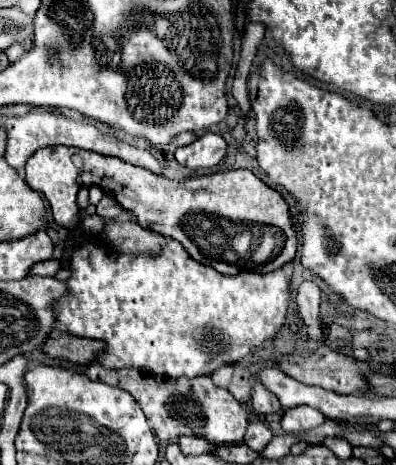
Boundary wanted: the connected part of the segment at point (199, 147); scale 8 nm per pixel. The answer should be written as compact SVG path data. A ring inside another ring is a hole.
M205 133L195 139L191 145L175 151L175 159L179 165L187 169L211 169L219 165L219 161L227 153L227 141L217 133Z

